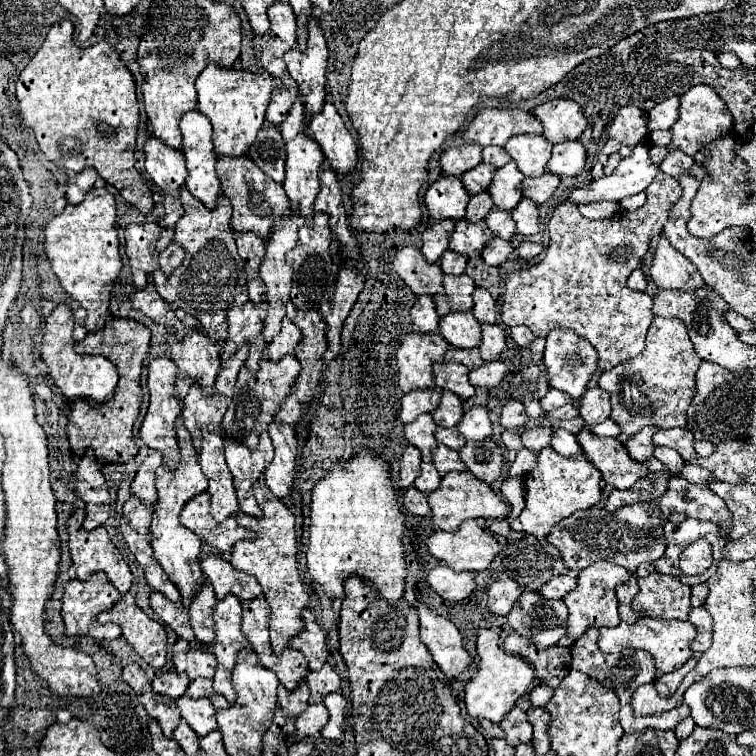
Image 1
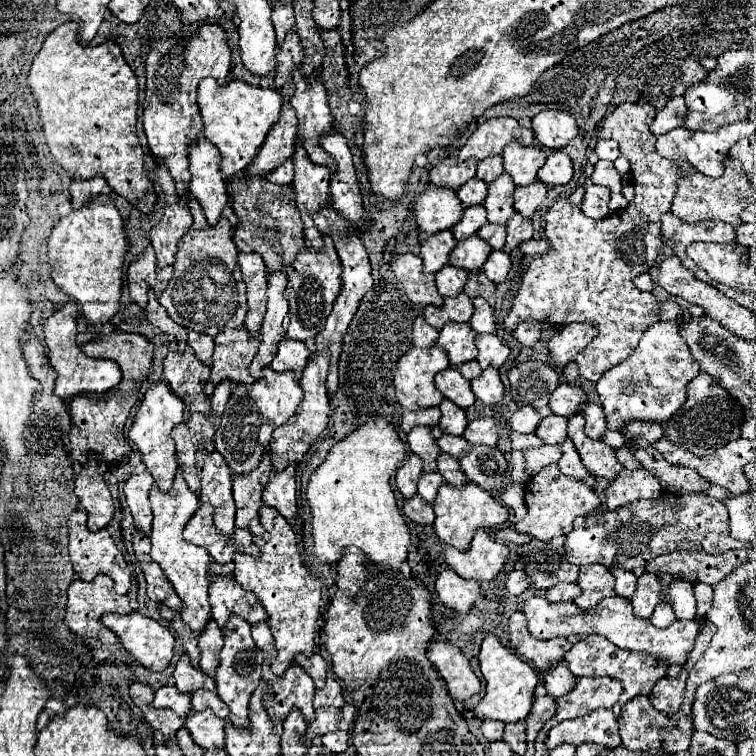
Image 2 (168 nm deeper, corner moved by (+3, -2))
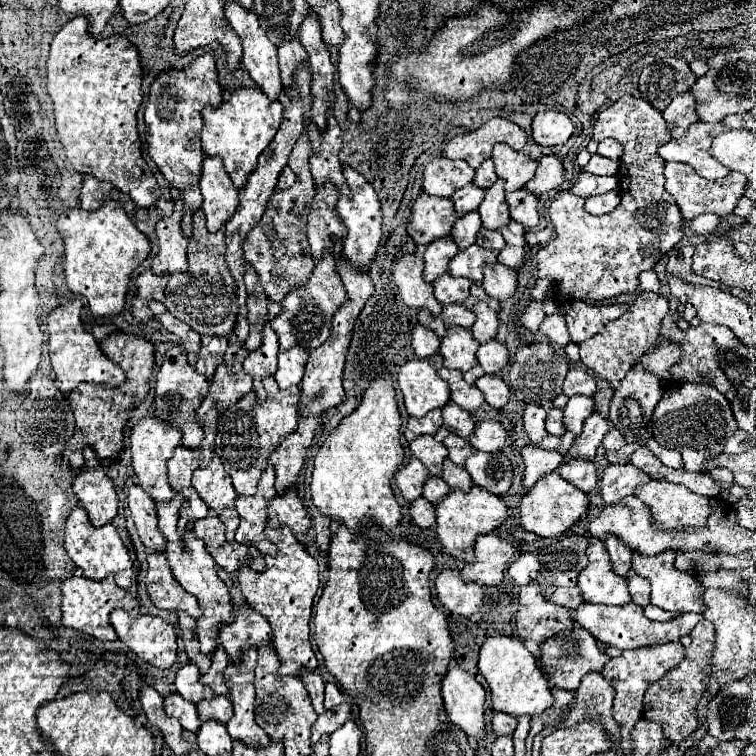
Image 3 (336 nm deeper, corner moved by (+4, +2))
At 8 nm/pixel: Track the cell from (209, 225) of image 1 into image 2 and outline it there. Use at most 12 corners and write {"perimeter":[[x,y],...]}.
{"perimeter":[[189,201],[159,297],[197,333],[243,329],[245,283],[229,219]]}

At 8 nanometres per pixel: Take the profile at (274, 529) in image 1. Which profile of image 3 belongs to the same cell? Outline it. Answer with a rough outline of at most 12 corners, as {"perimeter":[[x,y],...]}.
{"perimeter":[[290,529],[264,571],[238,569],[248,605],[268,617],[278,675],[316,669],[310,620],[318,563]]}

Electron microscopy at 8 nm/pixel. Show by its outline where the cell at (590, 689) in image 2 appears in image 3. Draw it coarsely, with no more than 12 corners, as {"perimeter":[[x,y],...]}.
{"perimeter":[[588,673],[574,691],[566,723],[606,713],[614,687],[602,673]]}

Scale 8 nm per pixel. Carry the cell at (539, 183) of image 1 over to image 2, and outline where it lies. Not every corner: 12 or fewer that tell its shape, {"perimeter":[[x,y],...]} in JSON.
{"perimeter":[[535,181],[517,187],[513,207],[531,219],[547,195],[547,185]]}

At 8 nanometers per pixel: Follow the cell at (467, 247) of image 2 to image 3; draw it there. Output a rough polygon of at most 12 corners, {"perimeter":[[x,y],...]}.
{"perimeter":[[470,245],[450,259],[448,273],[482,281],[496,261],[494,249]]}

